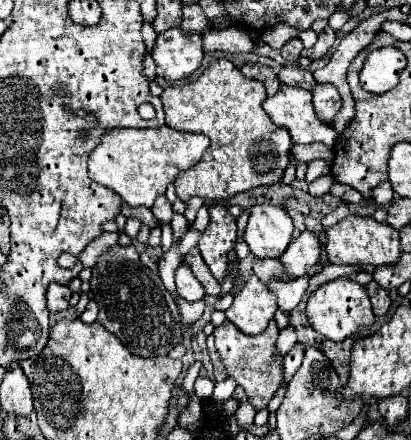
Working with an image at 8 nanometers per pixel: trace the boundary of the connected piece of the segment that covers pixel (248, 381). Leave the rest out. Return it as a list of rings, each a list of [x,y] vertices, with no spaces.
[[[225,320],[221,326],[217,326],[213,332],[217,354],[227,370],[227,376],[245,388],[249,404],[257,411],[267,408],[283,380],[283,358],[275,356],[277,334],[279,334],[279,326],[275,320],[271,320],[269,326],[259,336],[245,336],[228,320]]]

